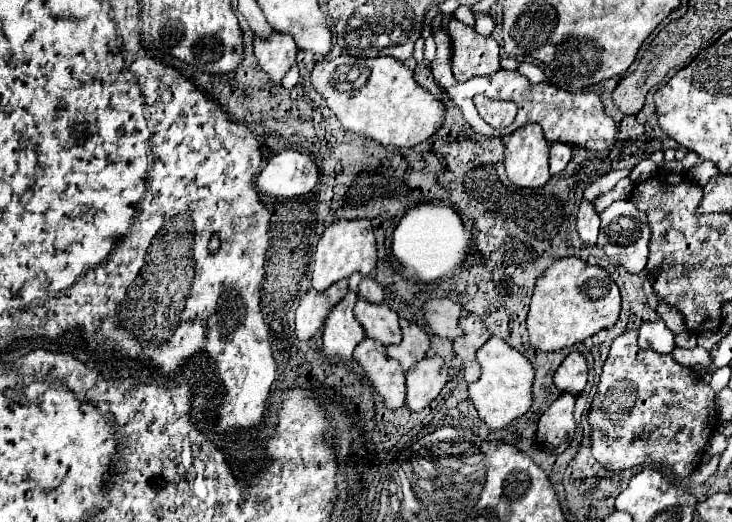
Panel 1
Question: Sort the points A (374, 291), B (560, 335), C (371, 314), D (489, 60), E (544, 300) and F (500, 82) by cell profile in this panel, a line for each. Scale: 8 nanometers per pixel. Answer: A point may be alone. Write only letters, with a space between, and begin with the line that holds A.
A
B E
C
D
F

